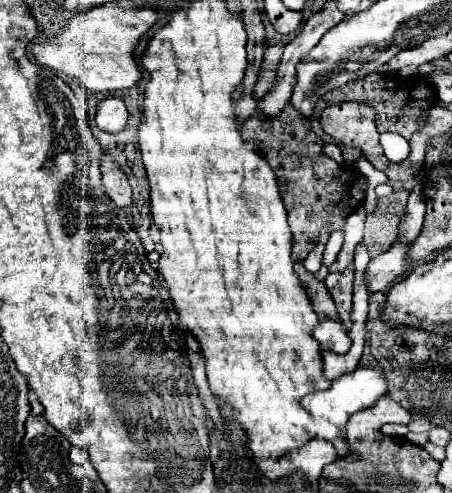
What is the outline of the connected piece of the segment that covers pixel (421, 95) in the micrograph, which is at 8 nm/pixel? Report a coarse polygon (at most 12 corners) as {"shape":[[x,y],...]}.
{"shape":[[370,73],[326,93],[310,117],[322,137],[322,109],[362,101],[380,133],[410,139],[434,99],[426,79]]}

